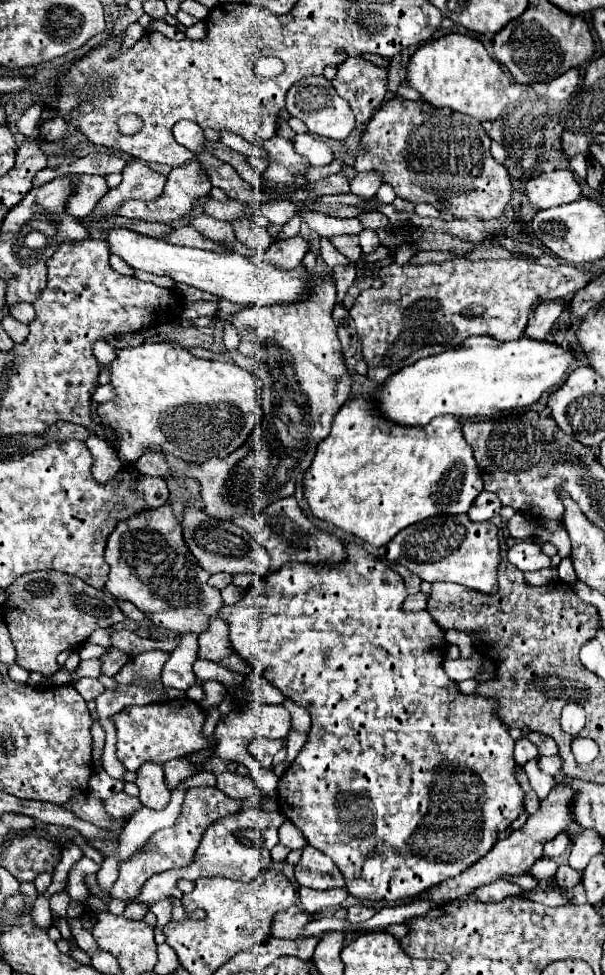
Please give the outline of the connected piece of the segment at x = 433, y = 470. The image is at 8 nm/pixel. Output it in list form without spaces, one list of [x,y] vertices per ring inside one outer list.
[[[349,399],[339,409],[331,433],[319,443],[313,463],[303,477],[303,495],[311,513],[373,547],[387,545],[401,529],[417,521],[435,515],[467,513],[481,491],[483,481],[473,459],[473,449],[463,439],[459,419],[435,417],[425,427],[401,427],[379,417],[371,399]]]

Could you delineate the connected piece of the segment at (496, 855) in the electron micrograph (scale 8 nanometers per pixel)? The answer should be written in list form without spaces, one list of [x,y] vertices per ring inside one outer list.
[[[567,787],[551,789],[547,799],[541,801],[541,809],[537,813],[533,813],[521,829],[511,831],[509,837],[505,837],[505,839],[499,839],[487,855],[483,855],[475,865],[471,865],[471,869],[465,869],[461,875],[441,881],[439,885],[421,893],[417,899],[431,901],[433,905],[439,905],[439,903],[443,905],[447,901],[455,901],[467,893],[473,893],[475,889],[479,889],[483,885],[495,883],[497,879],[501,879],[505,875],[511,875],[511,877],[527,875],[529,869],[533,867],[533,863],[543,855],[543,845],[547,841],[551,841],[551,837],[555,837],[557,833],[565,831],[565,827],[569,823],[571,823],[571,789],[567,789]]]

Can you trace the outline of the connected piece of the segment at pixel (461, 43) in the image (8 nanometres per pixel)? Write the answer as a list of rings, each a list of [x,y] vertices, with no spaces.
[[[449,33],[421,45],[407,67],[407,83],[423,95],[423,101],[433,107],[449,107],[453,111],[475,117],[477,121],[495,121],[509,99],[505,89],[511,79],[509,73],[489,57],[485,45],[469,35]]]

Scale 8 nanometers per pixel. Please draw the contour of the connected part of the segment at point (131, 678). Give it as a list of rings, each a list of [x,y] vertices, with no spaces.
[[[159,649],[145,651],[133,657],[113,679],[117,683],[137,683],[137,679],[143,677],[147,679],[147,683],[151,683],[153,679],[159,679],[159,673],[169,655],[171,655],[169,651],[159,651]]]

